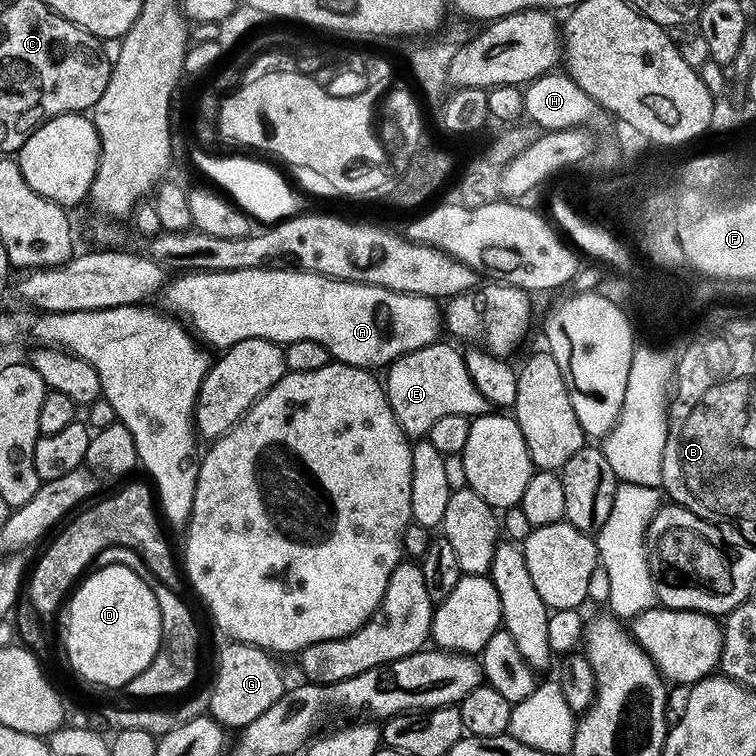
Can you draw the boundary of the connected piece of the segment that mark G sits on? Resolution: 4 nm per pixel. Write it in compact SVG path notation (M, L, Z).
M228 642L220 652L220 661L216 664L216 681L212 684L212 693L208 696L208 708L212 719L223 724L225 729L239 730L246 727L254 718L266 714L278 698L286 691L284 676L276 669L276 664L265 649L255 644Z

